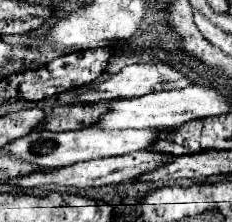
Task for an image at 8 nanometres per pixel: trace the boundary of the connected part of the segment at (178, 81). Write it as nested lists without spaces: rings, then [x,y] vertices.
[[[149,62],[149,64],[131,64],[121,72],[109,76],[109,80],[95,84],[89,92],[79,96],[79,102],[101,102],[117,98],[135,98],[149,92],[161,92],[171,88],[193,86],[195,82],[175,66],[167,62]]]

